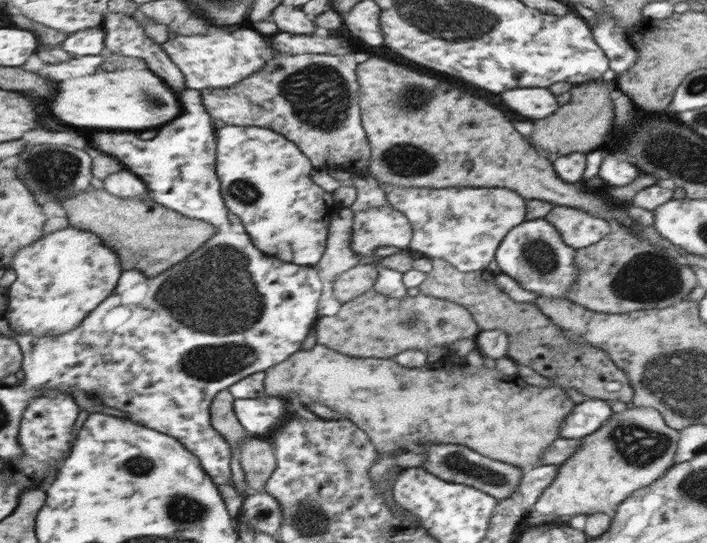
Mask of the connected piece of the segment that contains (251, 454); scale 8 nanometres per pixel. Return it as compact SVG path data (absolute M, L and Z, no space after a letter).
M253 436L241 445L239 464L244 472L246 486L262 492L263 485L271 478L271 472L275 472L277 466L275 445L269 438Z

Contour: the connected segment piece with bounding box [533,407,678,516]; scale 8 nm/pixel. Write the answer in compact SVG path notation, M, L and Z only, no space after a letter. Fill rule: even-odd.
M626 408L620 413L612 413L611 418L601 424L595 432L579 438L579 448L557 464L558 474L550 486L542 491L533 510L541 516L589 516L597 512L613 510L621 504L631 492L653 484L663 472L674 466L673 452L676 450L677 429L667 428L661 420L661 414L653 408Z

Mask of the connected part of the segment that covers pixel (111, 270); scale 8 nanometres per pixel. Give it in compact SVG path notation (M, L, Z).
M71 225L41 236L41 240L33 244L27 244L13 260L13 269L17 279L9 286L5 318L9 318L13 326L19 324L19 328L23 328L25 332L45 335L61 335L79 327L89 312L93 312L99 304L103 304L103 300L113 294L123 275L120 257L105 245L101 236Z

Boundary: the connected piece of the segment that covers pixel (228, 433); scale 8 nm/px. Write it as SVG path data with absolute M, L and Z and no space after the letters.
M229 389L221 390L211 404L213 428L231 444L235 452L239 442L245 438L246 430L239 424L239 419L234 411L236 399Z

